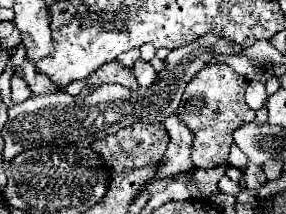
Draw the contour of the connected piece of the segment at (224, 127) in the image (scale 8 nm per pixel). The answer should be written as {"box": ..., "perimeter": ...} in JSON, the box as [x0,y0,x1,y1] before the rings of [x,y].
{"box":[177,64,255,168],"perimeter":[[[213,64],[203,68],[201,72],[197,72],[197,76],[193,76],[193,80],[185,86],[181,104],[177,108],[179,118],[193,130],[193,154],[191,160],[195,164],[195,168],[213,168],[217,164],[221,164],[221,160],[227,160],[229,156],[229,148],[233,144],[233,130],[239,128],[239,124],[243,124],[245,120],[255,120],[255,112],[245,104],[245,88],[247,88],[247,78],[241,76],[239,72],[235,72],[233,68],[229,68],[227,64]]]}

